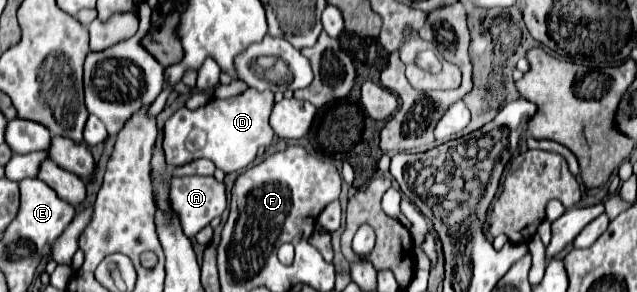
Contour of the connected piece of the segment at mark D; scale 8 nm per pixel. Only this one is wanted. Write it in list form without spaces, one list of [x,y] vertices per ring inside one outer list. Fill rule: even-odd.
[[[249,88],[245,94],[235,98],[211,98],[197,110],[189,110],[185,106],[179,108],[163,126],[163,150],[167,166],[173,170],[197,158],[207,158],[227,174],[247,168],[257,156],[257,150],[261,146],[267,148],[273,142],[273,128],[269,126],[273,104],[275,102],[271,90],[259,92]]]

